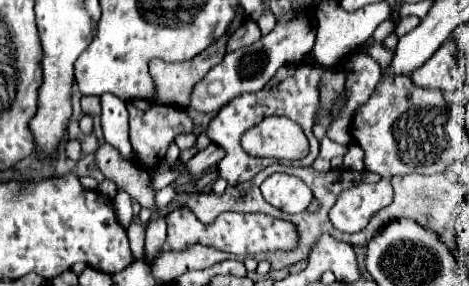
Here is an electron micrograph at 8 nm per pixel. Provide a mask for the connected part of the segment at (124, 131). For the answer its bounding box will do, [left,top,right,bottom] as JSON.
[100,94,132,160]

